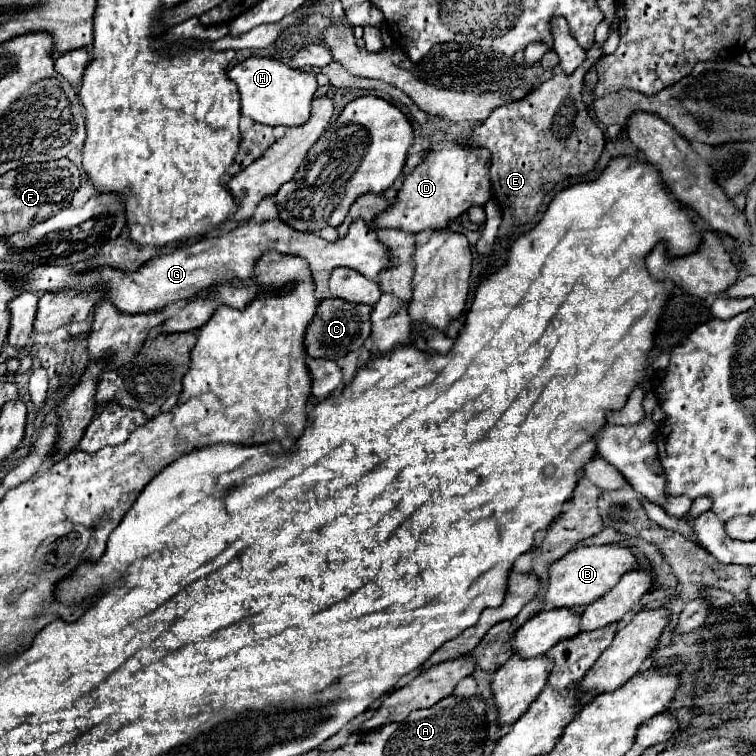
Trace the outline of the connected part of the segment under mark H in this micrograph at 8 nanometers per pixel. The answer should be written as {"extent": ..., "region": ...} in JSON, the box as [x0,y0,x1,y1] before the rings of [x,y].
{"extent":[229,58,317,126],"region":[[[249,58],[229,70],[229,78],[239,86],[241,114],[267,126],[303,126],[311,116],[311,100],[317,90],[313,72],[287,68],[279,58]]]}

